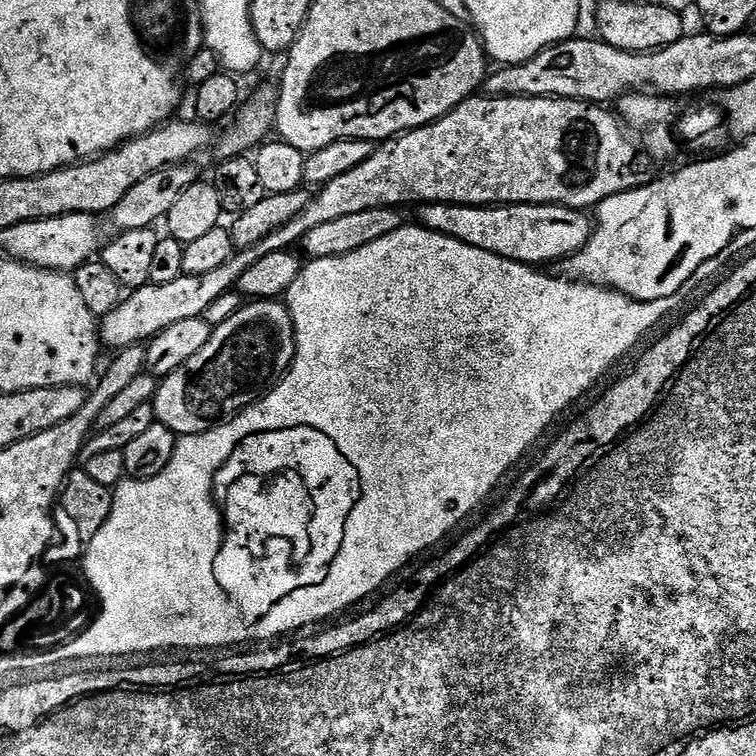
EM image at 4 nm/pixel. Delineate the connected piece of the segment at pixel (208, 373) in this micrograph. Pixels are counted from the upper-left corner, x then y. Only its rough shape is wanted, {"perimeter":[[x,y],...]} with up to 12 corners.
{"perimeter":[[279,299],[245,303],[159,381],[156,421],[208,432],[291,368]]}

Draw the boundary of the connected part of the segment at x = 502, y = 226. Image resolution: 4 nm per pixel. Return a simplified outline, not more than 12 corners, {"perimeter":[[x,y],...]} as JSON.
{"perimeter":[[425,204],[419,223],[512,261],[544,266],[589,240],[557,204]]}

